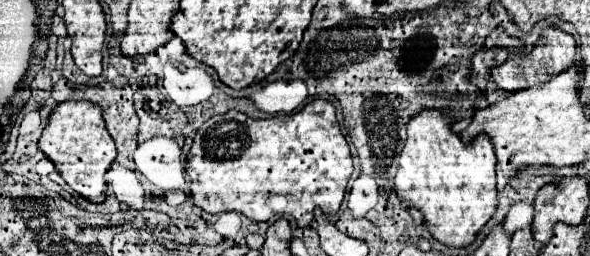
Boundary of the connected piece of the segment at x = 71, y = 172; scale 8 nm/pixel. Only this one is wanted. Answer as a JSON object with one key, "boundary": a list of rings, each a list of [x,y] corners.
{"boundary":[[[90,101],[60,103],[50,115],[48,125],[44,127],[42,137],[38,141],[38,147],[54,163],[56,171],[72,187],[72,191],[76,191],[76,195],[92,203],[104,201],[106,197],[104,173],[110,169],[116,157],[116,147],[106,131],[106,123],[102,119],[102,111],[98,105]]]}

